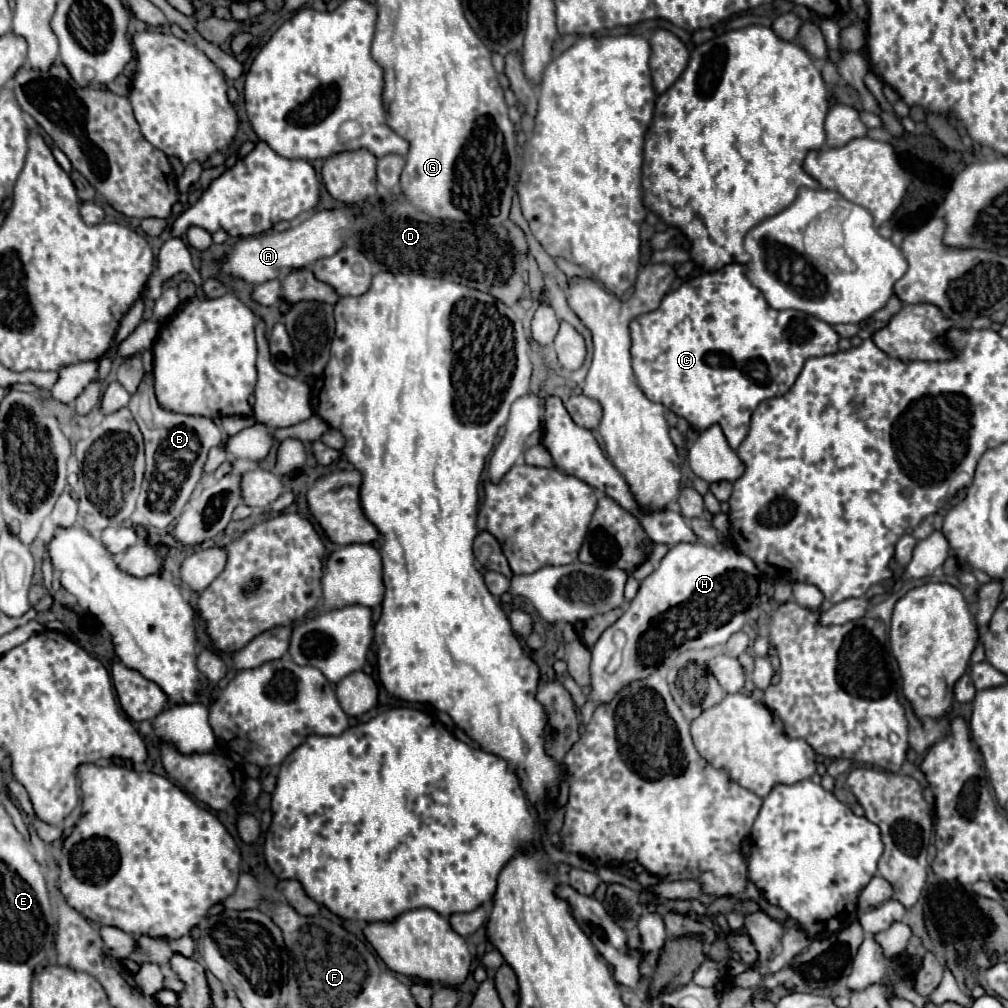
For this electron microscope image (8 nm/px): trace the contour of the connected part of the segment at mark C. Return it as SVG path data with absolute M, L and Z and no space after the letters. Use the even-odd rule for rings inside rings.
M737 262L687 280L677 290L669 292L657 310L631 322L631 338L633 370L647 398L653 402L673 402L671 410L699 432L719 424L733 450L745 440L757 404L767 398L783 396L797 380L807 358L835 354L839 342L839 334L833 326L815 316L795 310L785 310L775 316L775 310L765 302L761 290L749 282L747 266Z

